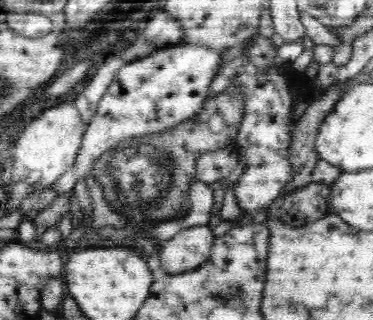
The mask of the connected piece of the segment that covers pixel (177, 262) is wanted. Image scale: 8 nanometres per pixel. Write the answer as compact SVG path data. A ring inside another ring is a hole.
M209 225L182 229L159 251L164 273L179 275L198 269L210 259L215 239L213 229Z

